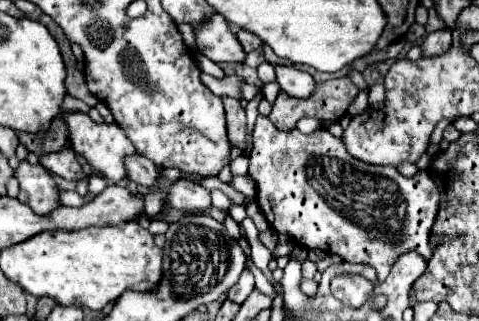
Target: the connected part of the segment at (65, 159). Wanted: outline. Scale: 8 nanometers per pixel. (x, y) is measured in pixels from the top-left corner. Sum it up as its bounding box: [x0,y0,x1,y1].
[39,147,89,181]

